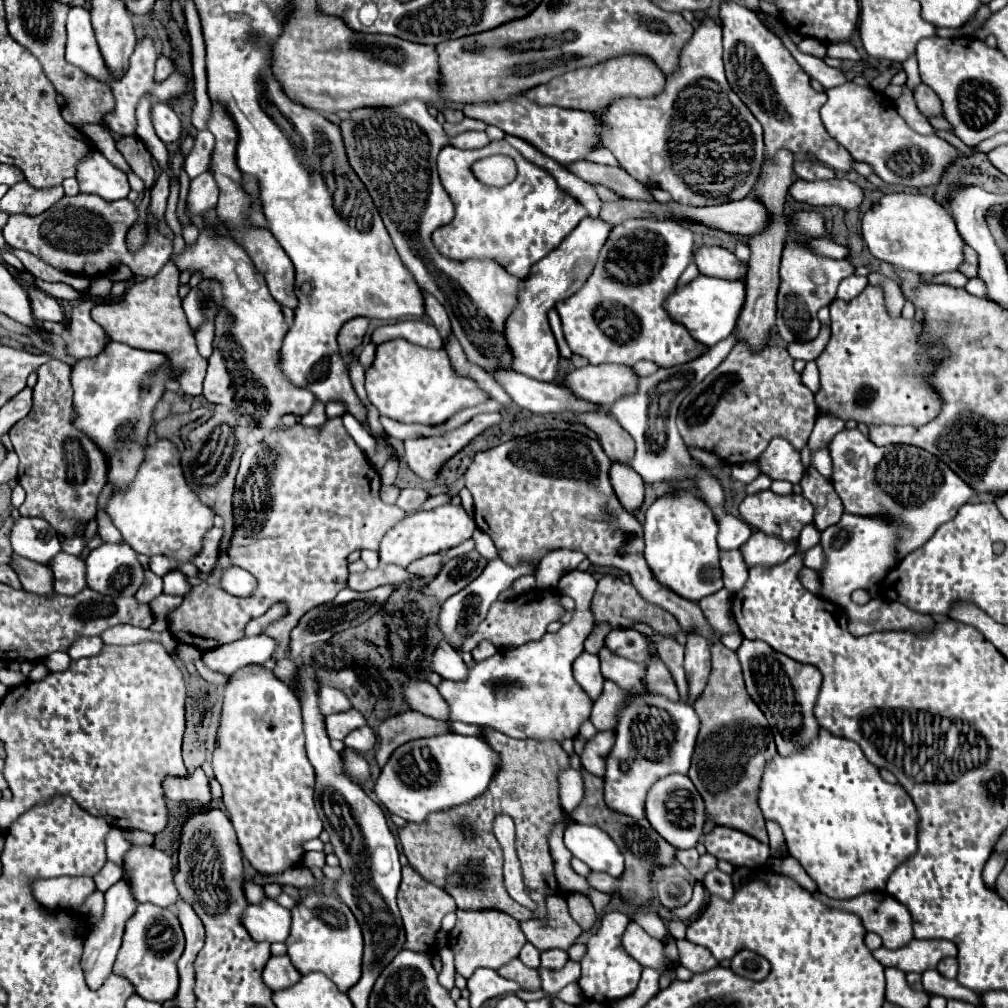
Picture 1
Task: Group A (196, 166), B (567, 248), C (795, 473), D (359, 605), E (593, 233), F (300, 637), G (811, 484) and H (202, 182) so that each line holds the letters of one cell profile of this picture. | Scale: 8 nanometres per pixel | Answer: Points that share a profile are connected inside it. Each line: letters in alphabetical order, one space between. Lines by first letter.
A
B E
C
D F
G
H

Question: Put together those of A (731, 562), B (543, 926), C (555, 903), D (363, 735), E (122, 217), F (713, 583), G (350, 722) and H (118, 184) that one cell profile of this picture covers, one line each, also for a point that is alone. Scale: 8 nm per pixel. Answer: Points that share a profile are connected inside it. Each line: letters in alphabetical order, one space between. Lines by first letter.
A
B C
D
E
F
G
H

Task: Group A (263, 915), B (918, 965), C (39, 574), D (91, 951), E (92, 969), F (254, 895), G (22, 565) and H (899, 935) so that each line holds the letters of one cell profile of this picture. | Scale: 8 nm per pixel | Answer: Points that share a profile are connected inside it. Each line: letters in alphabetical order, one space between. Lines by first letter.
A
B
C G
D E
F
H

